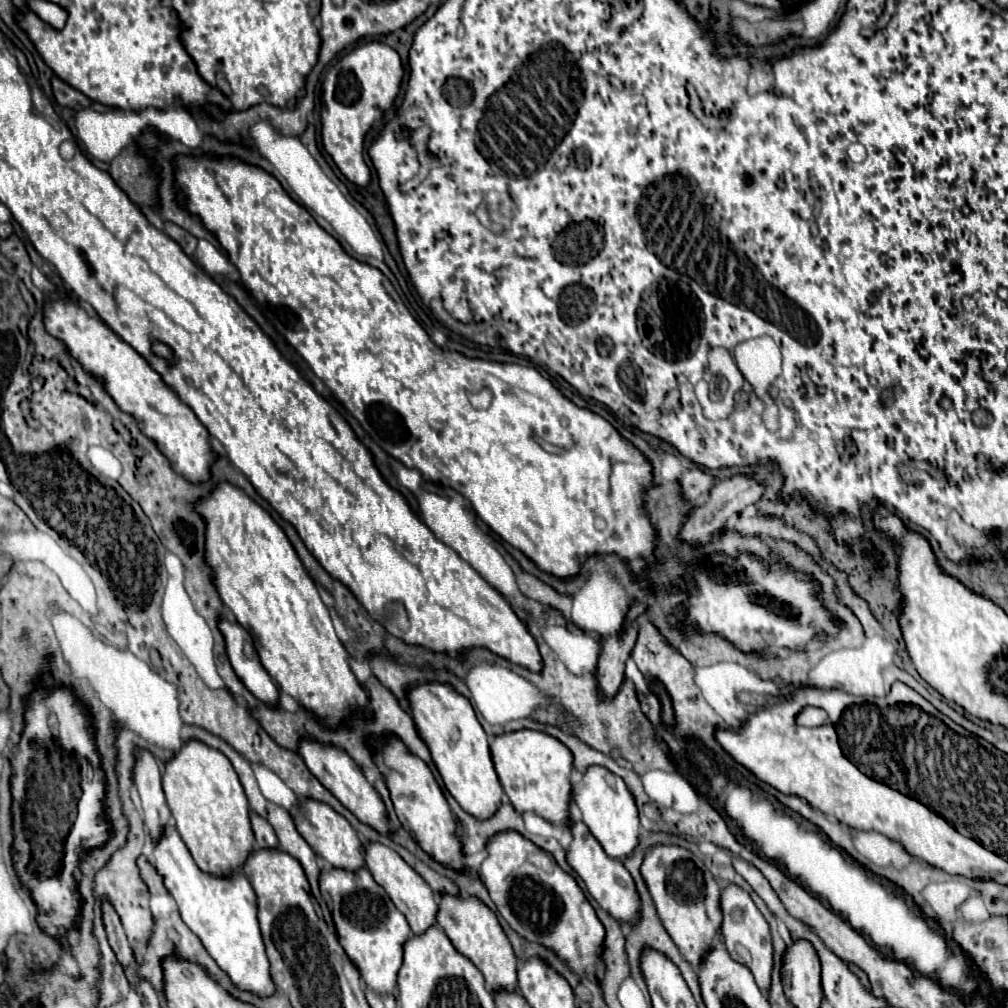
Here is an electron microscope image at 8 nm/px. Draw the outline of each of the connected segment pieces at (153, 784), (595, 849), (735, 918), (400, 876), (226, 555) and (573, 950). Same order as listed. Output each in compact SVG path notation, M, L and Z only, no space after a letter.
M136 748L134 758L134 784L142 798L142 820L150 836L156 840L162 832L162 826L170 822L168 804L160 784L160 766L154 754L146 748Z
M570 820L568 824L568 832L572 836L572 844L566 850L566 862L574 868L574 872L584 880L588 892L592 894L592 898L616 920L620 920L620 924L630 924L636 920L638 916L638 908L640 908L640 900L638 900L638 892L634 886L634 880L630 878L628 870L622 866L622 862L612 860L602 848L600 842L588 832L584 822L578 820Z
M728 884L720 892L720 910L722 910L722 926L720 934L722 940L734 960L748 966L754 974L754 980L762 992L770 988L770 974L772 974L772 942L770 942L770 928L756 904L752 902L750 894L736 884Z
M366 842L366 844L362 844L362 854L364 854L364 862L366 862L366 868L370 870L372 878L388 892L394 906L406 916L414 934L420 934L426 928L430 928L432 924L436 924L438 904L436 904L436 896L434 896L432 888L424 882L424 878L410 864L404 862L404 858L396 850L388 848L380 842Z
M230 482L216 484L210 496L196 500L192 508L206 522L204 560L212 568L212 582L222 602L230 608L240 626L252 636L262 666L276 680L282 692L290 694L300 706L308 708L316 714L316 718L330 726L338 726L348 710L364 708L368 704L366 692L346 662L348 652L336 636L330 612L284 530L272 520L272 516L262 510L242 488L232 486Z
M506 830L506 832L496 832L494 836L488 838L486 842L486 860L480 864L480 878L486 884L492 902L496 904L498 912L502 918L528 942L540 942L548 948L552 948L576 974L594 974L602 966L600 962L600 952L602 952L602 942L604 942L604 926L596 918L594 908L586 900L584 892L578 888L576 880L566 874L554 860L548 856L542 848L536 848L530 840L520 836L516 830Z

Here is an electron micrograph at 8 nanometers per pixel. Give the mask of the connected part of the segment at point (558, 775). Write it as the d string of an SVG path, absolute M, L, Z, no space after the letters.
M522 728L494 736L490 742L490 752L504 794L518 812L536 812L550 822L564 826L568 824L572 754L560 740L548 736L546 732Z

